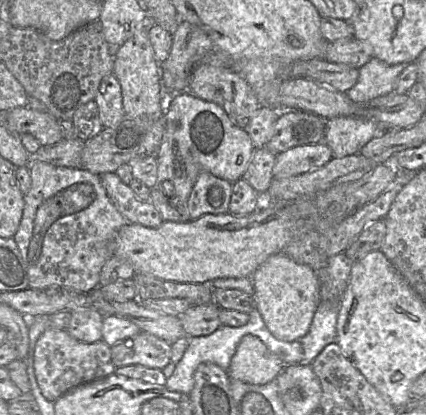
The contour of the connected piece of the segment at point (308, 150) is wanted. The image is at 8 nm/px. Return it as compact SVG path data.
M324 142L296 146L277 155L273 178L304 174L323 167L332 159L333 152Z

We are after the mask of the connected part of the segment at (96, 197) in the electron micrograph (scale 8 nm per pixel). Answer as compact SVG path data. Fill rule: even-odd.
M32 160L28 165L31 176L31 188L24 195L24 209L19 228L13 236L25 263L29 281L29 289L44 290L51 287L63 287L79 293L88 293L100 286L100 272L106 260L112 256L112 239L116 232L127 222L124 216L115 208L102 185L99 175L84 168L68 168L54 166L50 163Z

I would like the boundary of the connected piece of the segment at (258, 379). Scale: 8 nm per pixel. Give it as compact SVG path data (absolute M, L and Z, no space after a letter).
M245 335L237 346L228 368L231 380L265 385L284 369L285 363L254 335Z

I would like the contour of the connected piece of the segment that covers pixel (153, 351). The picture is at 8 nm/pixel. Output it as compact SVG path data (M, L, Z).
M146 332L118 342L111 347L111 359L115 368L143 365L163 370L171 362L171 345Z

